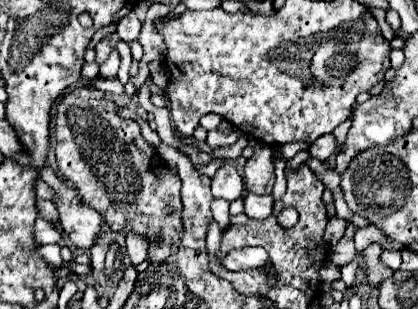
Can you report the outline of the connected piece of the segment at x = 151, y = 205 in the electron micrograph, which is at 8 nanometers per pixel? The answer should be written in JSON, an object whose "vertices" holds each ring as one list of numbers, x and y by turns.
{"vertices":[[83,86,75,88,55,102,55,156,57,166,63,172,63,176,71,182,75,182,77,192,81,194,83,202,91,208,109,208,109,206,127,206,127,222,133,222,133,230,137,234,147,236,149,240,157,234,163,236,161,244,149,244,149,258,151,262,165,260,171,256,181,240,183,224,181,224,181,180,179,176,173,176,163,160,157,156,157,152,145,142,145,138,139,132,137,122,125,120,117,116,115,112,117,104,113,102,111,92,101,92,95,86]]}

